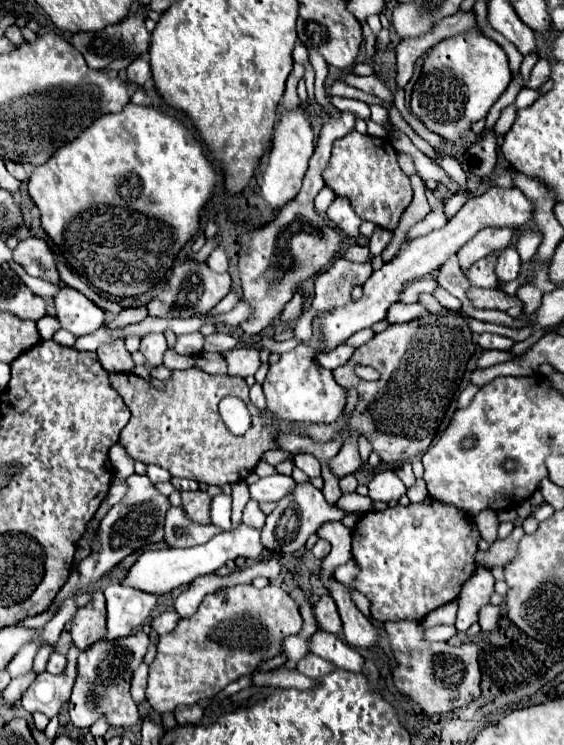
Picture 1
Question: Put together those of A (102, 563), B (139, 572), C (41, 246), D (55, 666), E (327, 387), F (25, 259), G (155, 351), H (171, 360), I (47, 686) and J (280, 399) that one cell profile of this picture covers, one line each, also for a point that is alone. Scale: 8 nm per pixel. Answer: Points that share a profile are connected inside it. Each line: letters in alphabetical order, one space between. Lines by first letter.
A
B
C F
D
E J
G
H
I

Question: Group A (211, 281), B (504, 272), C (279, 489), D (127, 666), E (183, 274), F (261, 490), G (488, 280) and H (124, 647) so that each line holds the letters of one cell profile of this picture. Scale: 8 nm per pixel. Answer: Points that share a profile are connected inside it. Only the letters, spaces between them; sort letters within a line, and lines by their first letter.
A E
B
C F
D H
G

